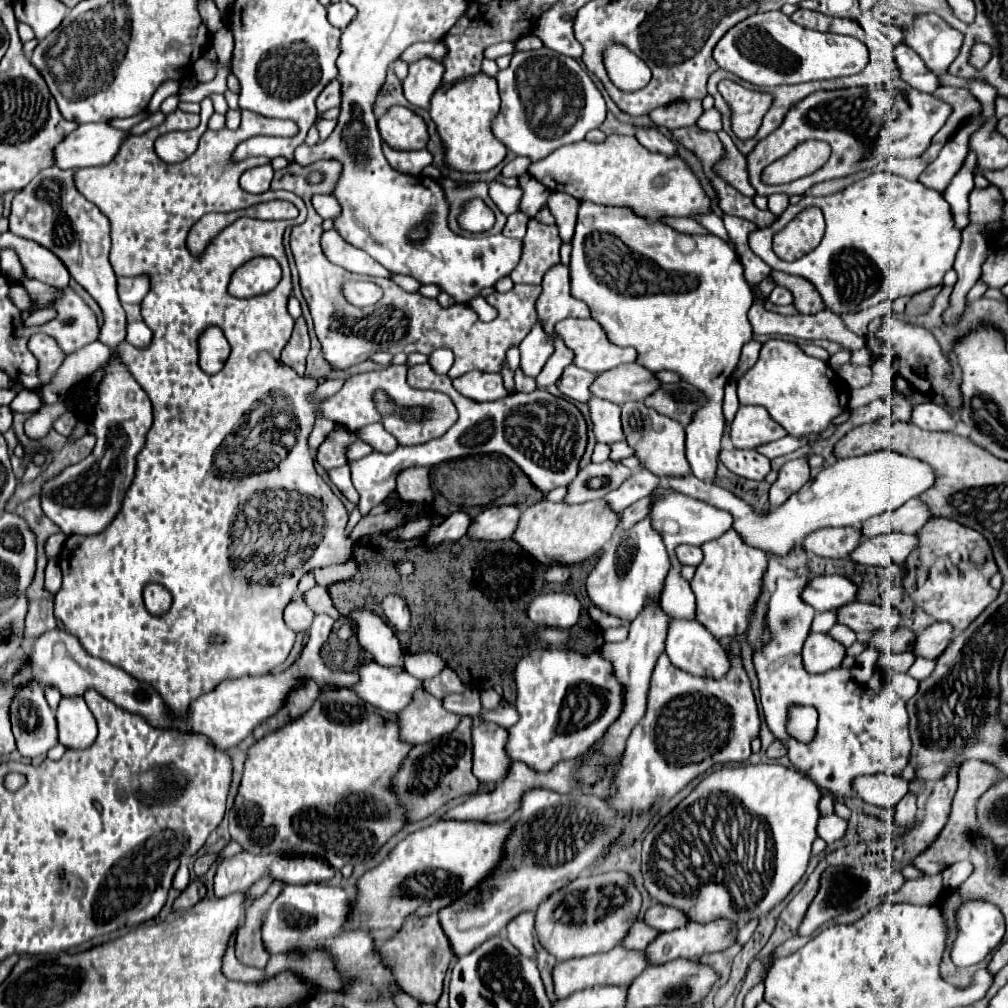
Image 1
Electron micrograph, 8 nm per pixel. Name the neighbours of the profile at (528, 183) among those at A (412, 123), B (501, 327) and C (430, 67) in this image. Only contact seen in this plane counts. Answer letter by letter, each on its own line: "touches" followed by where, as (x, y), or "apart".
A: apart
B: apart
C: apart

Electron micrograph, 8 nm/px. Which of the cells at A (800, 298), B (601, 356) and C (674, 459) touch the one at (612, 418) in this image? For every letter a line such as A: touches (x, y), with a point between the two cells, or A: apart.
A: apart
B: apart
C: touches (621, 423)

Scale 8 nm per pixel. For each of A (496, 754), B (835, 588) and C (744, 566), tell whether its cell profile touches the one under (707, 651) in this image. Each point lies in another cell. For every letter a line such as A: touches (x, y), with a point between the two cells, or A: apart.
A: apart
B: apart
C: touches (706, 629)

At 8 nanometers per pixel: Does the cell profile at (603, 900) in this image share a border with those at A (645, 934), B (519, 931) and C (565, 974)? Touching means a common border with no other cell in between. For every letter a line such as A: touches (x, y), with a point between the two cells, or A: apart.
A: touches (626, 933)
B: touches (533, 927)
C: touches (588, 955)

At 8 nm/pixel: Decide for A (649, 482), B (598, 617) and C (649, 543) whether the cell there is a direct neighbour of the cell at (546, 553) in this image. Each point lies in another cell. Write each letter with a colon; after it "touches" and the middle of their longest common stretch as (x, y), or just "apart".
A: touches (609, 506)
B: apart
C: touches (605, 544)

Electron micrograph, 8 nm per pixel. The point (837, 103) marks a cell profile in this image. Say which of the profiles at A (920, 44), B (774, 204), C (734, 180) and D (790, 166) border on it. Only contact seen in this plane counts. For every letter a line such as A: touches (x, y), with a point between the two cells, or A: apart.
A: apart
B: touches (778, 193)
C: touches (748, 175)
D: touches (787, 154)

